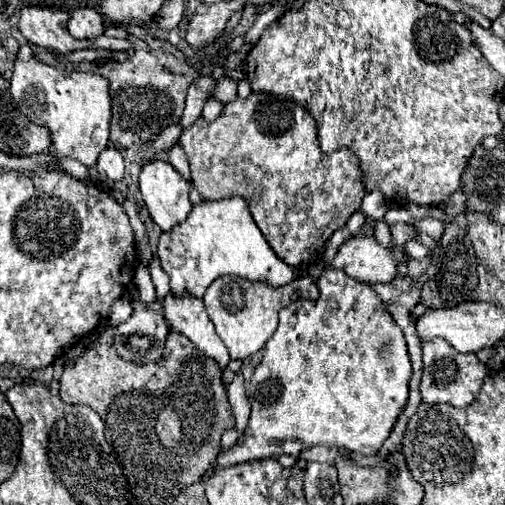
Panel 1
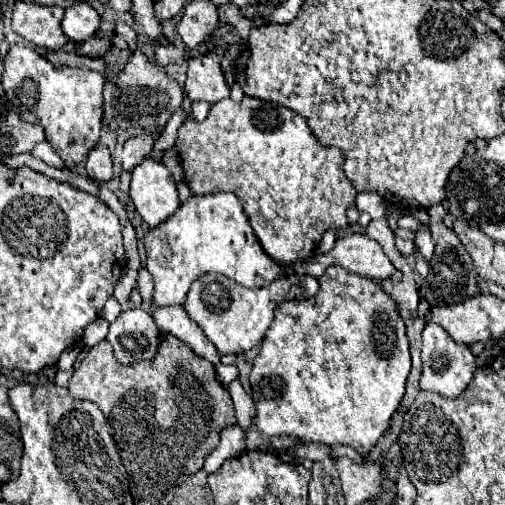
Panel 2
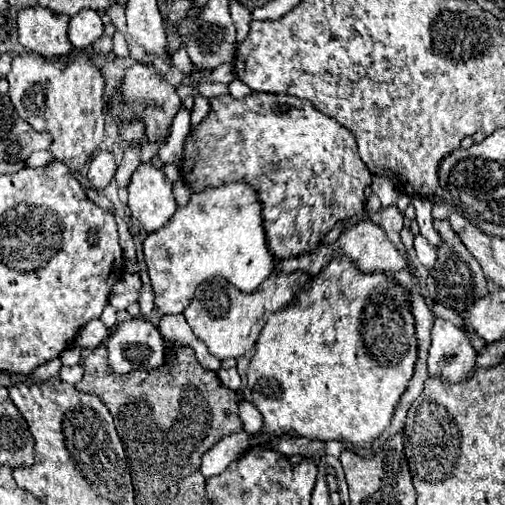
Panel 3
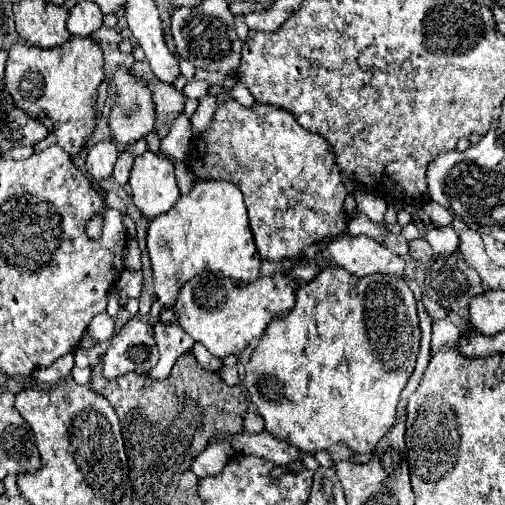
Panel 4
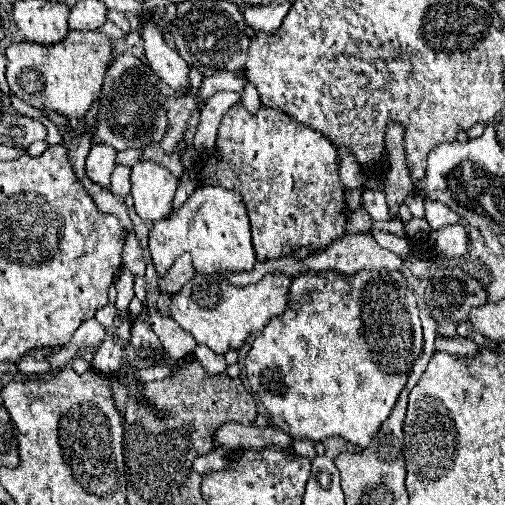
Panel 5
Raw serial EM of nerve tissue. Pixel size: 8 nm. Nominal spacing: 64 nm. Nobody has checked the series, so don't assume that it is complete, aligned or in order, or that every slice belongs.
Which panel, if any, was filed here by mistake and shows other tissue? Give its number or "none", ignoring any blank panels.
none

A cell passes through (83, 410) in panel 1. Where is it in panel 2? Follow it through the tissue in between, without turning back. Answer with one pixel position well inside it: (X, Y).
(71, 479)

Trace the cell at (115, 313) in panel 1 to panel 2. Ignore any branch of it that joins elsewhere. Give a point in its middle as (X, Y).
(112, 311)

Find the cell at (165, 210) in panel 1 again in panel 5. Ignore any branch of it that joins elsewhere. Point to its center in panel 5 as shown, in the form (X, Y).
(153, 188)

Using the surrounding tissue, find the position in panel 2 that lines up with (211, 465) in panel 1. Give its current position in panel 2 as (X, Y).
(213, 455)

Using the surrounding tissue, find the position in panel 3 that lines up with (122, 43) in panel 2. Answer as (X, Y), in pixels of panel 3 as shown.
(122, 48)

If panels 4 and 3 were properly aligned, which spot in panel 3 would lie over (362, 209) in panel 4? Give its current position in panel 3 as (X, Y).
(378, 194)

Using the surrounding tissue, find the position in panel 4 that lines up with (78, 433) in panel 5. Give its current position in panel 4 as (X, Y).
(88, 435)

